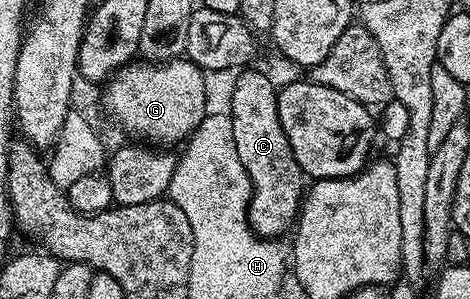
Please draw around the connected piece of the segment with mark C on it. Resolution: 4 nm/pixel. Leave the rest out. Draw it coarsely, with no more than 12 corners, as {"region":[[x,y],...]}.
{"region":[[236,75],[227,113],[253,185],[249,229],[296,223],[303,173],[279,122],[278,87]]}

